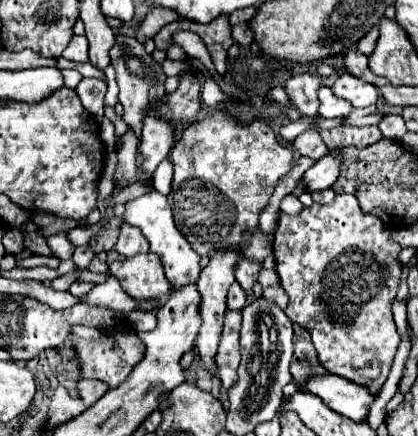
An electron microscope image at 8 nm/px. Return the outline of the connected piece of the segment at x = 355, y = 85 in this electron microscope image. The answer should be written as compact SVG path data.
M350 73L340 75L336 79L336 83L332 85L332 91L338 97L350 101L354 107L368 107L368 105L376 103L376 99L378 99L378 89L372 83L362 81Z

